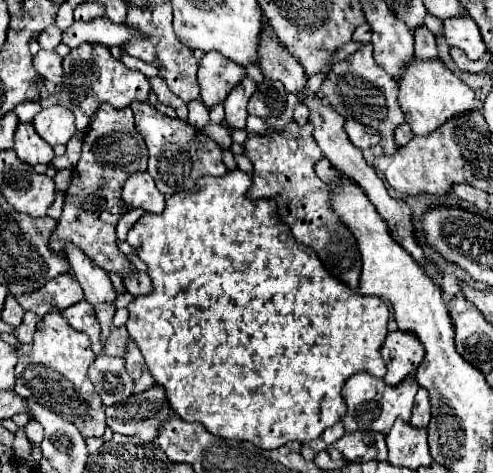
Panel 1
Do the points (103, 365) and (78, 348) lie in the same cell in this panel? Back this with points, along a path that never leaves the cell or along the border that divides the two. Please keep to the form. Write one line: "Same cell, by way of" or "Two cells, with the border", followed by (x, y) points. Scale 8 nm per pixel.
Two cells, with the border (97, 355), (94, 363), (88, 368), (88, 378), (94, 385), (98, 396), (102, 399), (103, 407), (105, 407)

